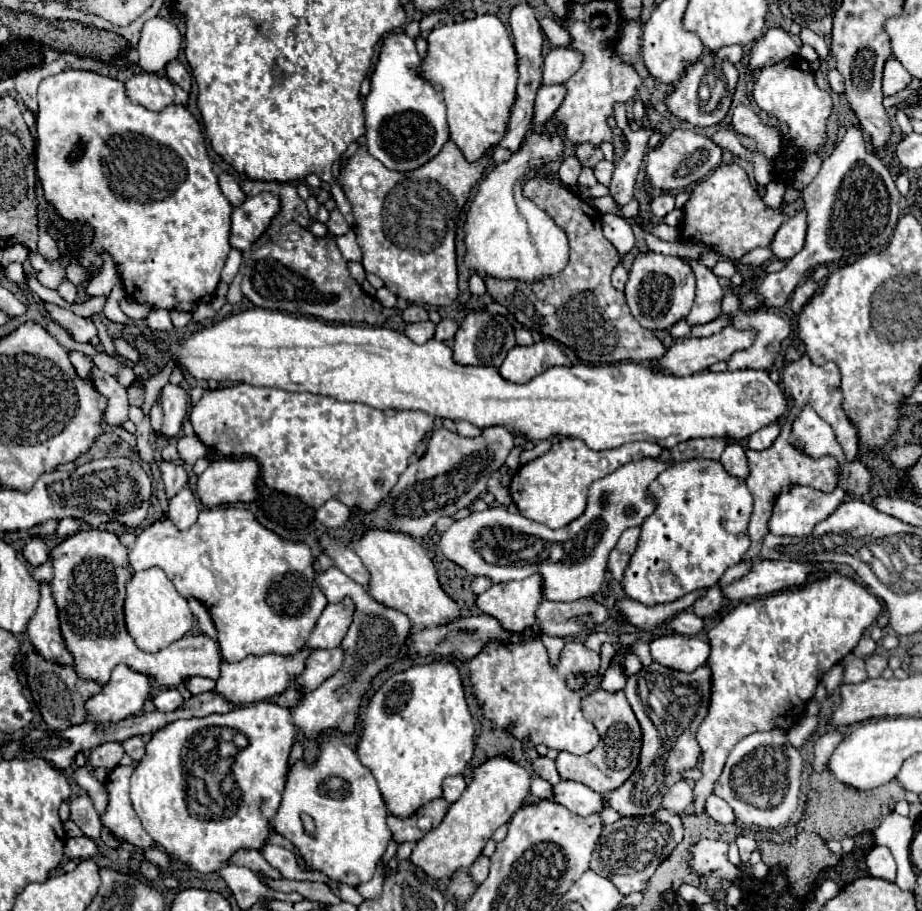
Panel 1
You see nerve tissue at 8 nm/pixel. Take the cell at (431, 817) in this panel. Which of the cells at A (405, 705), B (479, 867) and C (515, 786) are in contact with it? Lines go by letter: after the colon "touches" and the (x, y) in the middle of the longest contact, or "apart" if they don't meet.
A: touches (416, 810)
B: apart
C: touches (434, 827)

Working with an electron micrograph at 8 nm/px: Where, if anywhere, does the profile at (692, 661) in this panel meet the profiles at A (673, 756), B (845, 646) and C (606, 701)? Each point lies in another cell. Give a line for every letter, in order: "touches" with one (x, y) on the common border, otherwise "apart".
A: touches (678, 669)
B: touches (710, 651)
C: apart

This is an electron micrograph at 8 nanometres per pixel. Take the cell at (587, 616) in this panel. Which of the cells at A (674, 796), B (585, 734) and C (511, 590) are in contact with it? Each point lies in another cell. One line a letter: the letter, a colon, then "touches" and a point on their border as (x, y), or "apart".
A: apart
B: touches (573, 637)
C: touches (536, 612)

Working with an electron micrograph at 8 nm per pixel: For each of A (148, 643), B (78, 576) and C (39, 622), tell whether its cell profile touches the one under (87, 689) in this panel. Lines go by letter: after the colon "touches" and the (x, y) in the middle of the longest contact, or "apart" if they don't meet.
A: apart
B: touches (83, 679)
C: touches (51, 662)

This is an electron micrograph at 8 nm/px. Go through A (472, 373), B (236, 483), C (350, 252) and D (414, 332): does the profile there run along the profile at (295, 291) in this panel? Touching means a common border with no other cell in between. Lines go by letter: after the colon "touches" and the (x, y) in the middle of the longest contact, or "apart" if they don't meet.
A: touches (319, 318)
B: apart
C: touches (339, 250)
D: apart

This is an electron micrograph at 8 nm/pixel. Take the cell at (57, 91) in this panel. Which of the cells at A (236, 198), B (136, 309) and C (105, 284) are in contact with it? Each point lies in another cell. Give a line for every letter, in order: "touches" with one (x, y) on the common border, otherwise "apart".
A: touches (222, 191)
B: touches (139, 301)
C: touches (114, 261)

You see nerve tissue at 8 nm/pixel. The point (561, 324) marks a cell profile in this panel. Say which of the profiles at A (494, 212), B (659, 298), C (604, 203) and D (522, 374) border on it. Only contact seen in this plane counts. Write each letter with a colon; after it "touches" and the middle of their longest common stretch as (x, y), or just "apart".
A: touches (554, 223)
B: touches (632, 314)
C: touches (594, 206)
D: touches (552, 339)

